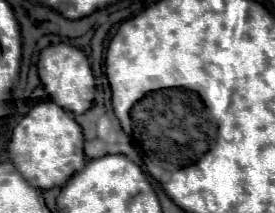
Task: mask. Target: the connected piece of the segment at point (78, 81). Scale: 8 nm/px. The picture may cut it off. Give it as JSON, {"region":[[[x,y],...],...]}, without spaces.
{"region":[[[52,43],[46,49],[42,49],[40,61],[38,61],[38,75],[42,79],[44,89],[48,91],[48,96],[62,109],[80,115],[92,107],[94,75],[92,75],[88,57],[78,47],[68,45],[68,43]]]}

